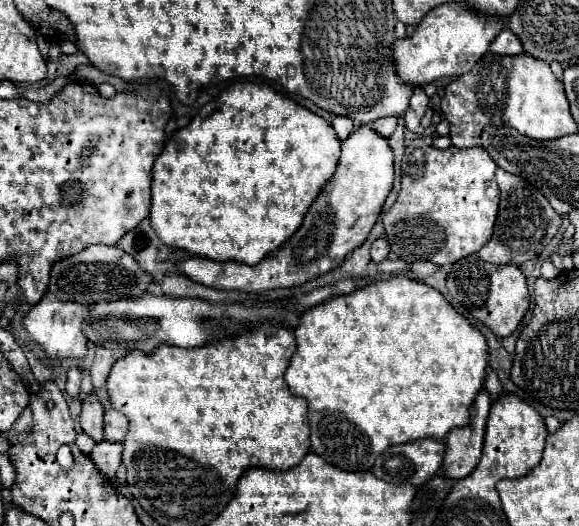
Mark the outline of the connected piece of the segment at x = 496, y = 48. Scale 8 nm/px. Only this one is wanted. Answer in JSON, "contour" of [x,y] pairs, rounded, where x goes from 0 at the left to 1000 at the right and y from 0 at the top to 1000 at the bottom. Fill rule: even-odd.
{"contour":[[[876,53],[869,61],[862,61],[862,68],[848,80],[845,95],[851,103],[869,103],[869,106],[883,106],[883,103],[900,103],[903,99],[903,91],[896,84],[896,72]]]}

